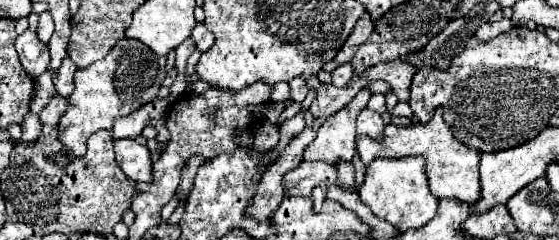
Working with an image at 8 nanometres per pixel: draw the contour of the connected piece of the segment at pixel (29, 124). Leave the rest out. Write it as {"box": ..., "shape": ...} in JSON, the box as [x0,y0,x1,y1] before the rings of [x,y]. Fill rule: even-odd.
{"box":[21,113,41,143],"shape":[[[29,113],[27,119],[23,119],[21,129],[23,129],[23,137],[21,137],[23,143],[35,141],[35,139],[41,135],[41,123],[39,123],[39,117],[33,115],[33,113]]]}

